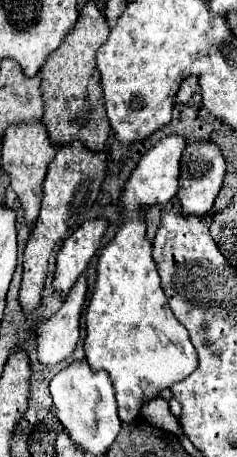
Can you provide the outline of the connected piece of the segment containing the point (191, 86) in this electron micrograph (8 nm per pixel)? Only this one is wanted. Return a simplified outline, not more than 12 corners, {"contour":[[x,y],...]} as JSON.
{"contour":[[198,78],[182,80],[176,102],[186,104],[196,90]]}

